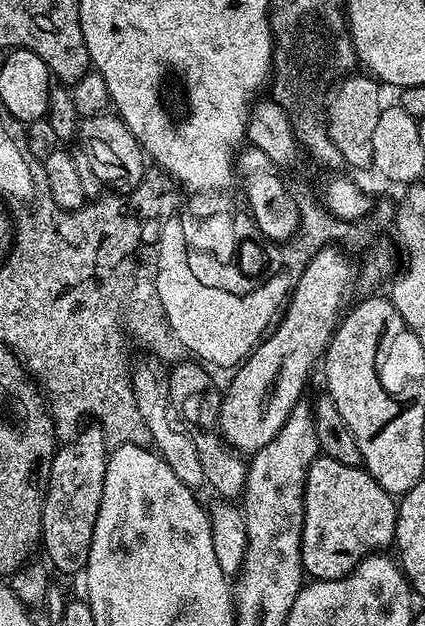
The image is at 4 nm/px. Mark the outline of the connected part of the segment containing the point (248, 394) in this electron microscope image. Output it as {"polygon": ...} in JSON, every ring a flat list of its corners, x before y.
{"polygon":[[322,248,307,262,303,272,293,281,280,319,262,343,237,365,230,385,224,388,218,431,234,451,253,454,268,446,268,442,280,434,280,426,284,426,288,414,292,414,303,397,301,394,310,376,310,367,317,360,319,363,330,345,334,329,338,327,347,307,346,295,356,284,355,265,350,265,349,258,338,248]]}

